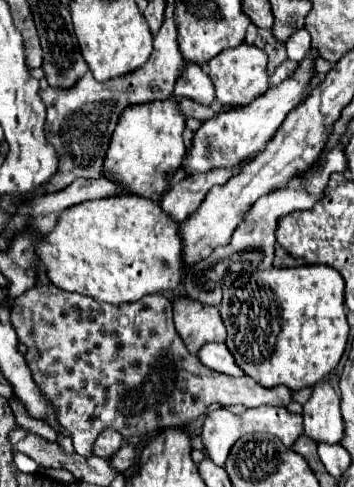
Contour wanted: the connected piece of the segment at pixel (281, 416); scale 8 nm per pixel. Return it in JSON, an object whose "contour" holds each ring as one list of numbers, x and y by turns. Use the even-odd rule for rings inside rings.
{"contour":[[262,406,262,408,248,410,248,414,232,414,228,408,221,407,207,414,204,426,202,426,202,444,206,448,206,454,214,460,214,464,224,466,226,458,230,454,230,448,234,446,234,442,238,438,242,438,244,434,254,434,254,432,272,434,272,436,280,438,288,448,292,448,292,444,304,434,302,416,300,414,292,414,286,408,268,408,268,406]]}

